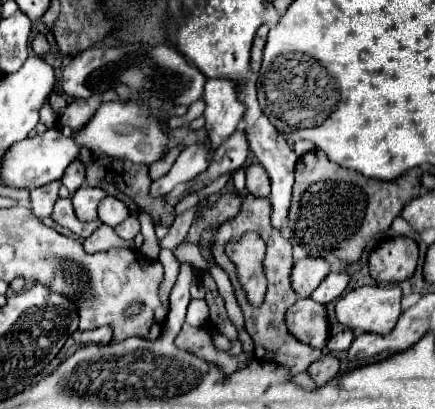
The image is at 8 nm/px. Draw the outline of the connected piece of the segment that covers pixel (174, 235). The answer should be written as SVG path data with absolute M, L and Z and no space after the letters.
M190 208L186 212L178 214L176 220L174 220L174 224L168 228L168 234L160 240L160 246L162 248L170 248L170 250L174 250L176 246L180 246L184 242L186 234L188 234L190 226L192 226L194 216L196 216L196 208Z

